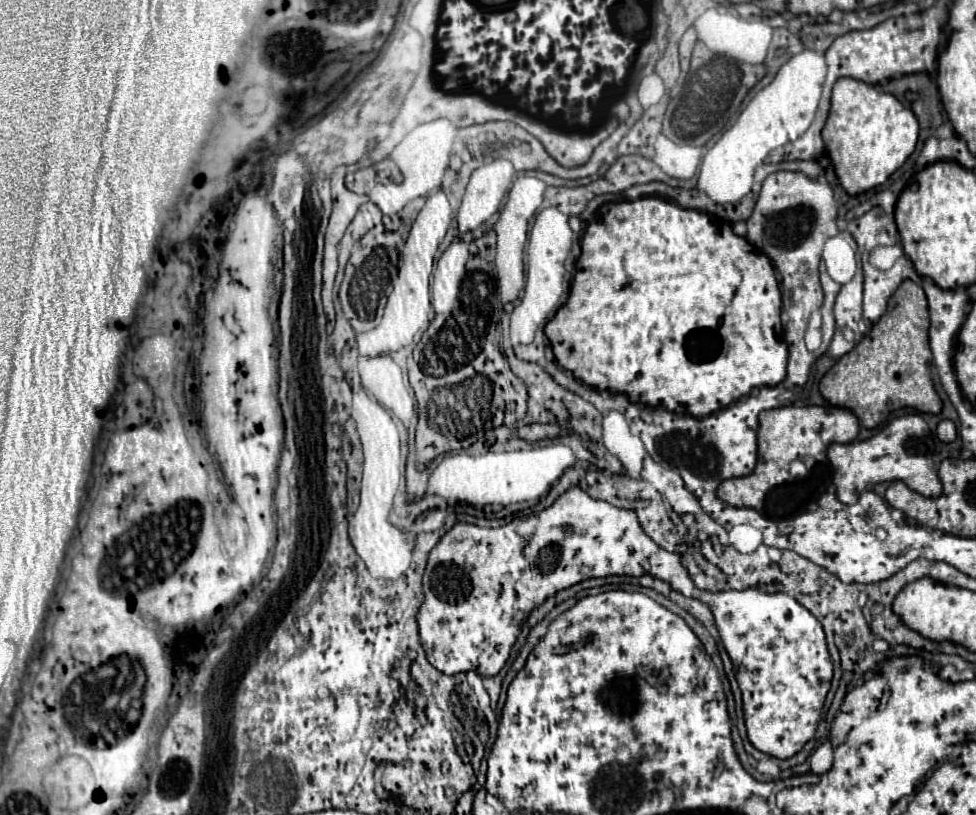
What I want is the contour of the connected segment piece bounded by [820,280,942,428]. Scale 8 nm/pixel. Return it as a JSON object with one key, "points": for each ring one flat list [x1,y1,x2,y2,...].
{"points":[[904,280,888,302,886,314,870,328,860,344,844,354,820,380,820,394,832,404,852,410,862,426,876,428,898,406,916,408,918,412,938,414,942,402,934,390,930,368,932,352,928,346,928,304,924,290]]}

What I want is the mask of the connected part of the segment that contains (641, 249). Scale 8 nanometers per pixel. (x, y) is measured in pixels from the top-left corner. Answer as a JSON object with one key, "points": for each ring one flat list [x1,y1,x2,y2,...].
{"points":[[640,198,610,202,596,210,596,218,588,224,582,238,582,256,576,264,576,286,572,282,572,292,568,302,556,312,556,316,546,324,544,334,552,344,552,352,558,364,570,370,578,380,598,390,610,390,616,394,626,394,634,404,648,404,654,408,666,408,670,412,684,412,694,418,704,418,706,414,718,412,738,398,752,392,752,388,778,386,786,376,788,346,782,340,782,320,780,320,780,286,772,268,772,262,750,246,750,242,734,234,728,222,712,220,710,214,698,210,686,210,678,204,666,202,662,198]]}

